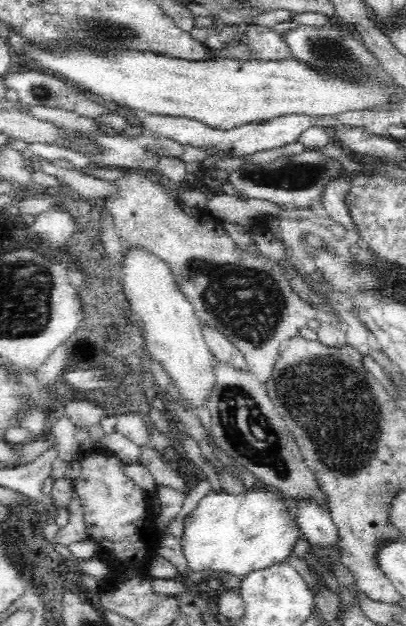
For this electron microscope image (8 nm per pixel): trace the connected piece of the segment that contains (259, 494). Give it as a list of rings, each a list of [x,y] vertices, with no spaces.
[[[254,485],[232,494],[229,489],[215,491],[212,488],[201,498],[194,511],[185,517],[185,534],[181,539],[181,547],[187,559],[187,565],[193,571],[202,567],[211,567],[239,577],[254,569],[285,563],[291,555],[295,554],[302,537],[300,521],[299,502],[278,490]]]

